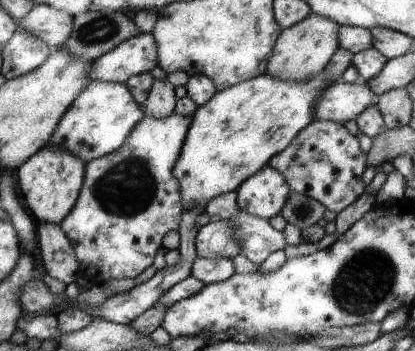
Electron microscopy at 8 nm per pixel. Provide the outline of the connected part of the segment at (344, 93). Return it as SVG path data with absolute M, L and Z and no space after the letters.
M340 80L330 84L319 95L319 101L315 103L314 119L344 124L358 117L376 101L378 97L364 81L351 84Z

